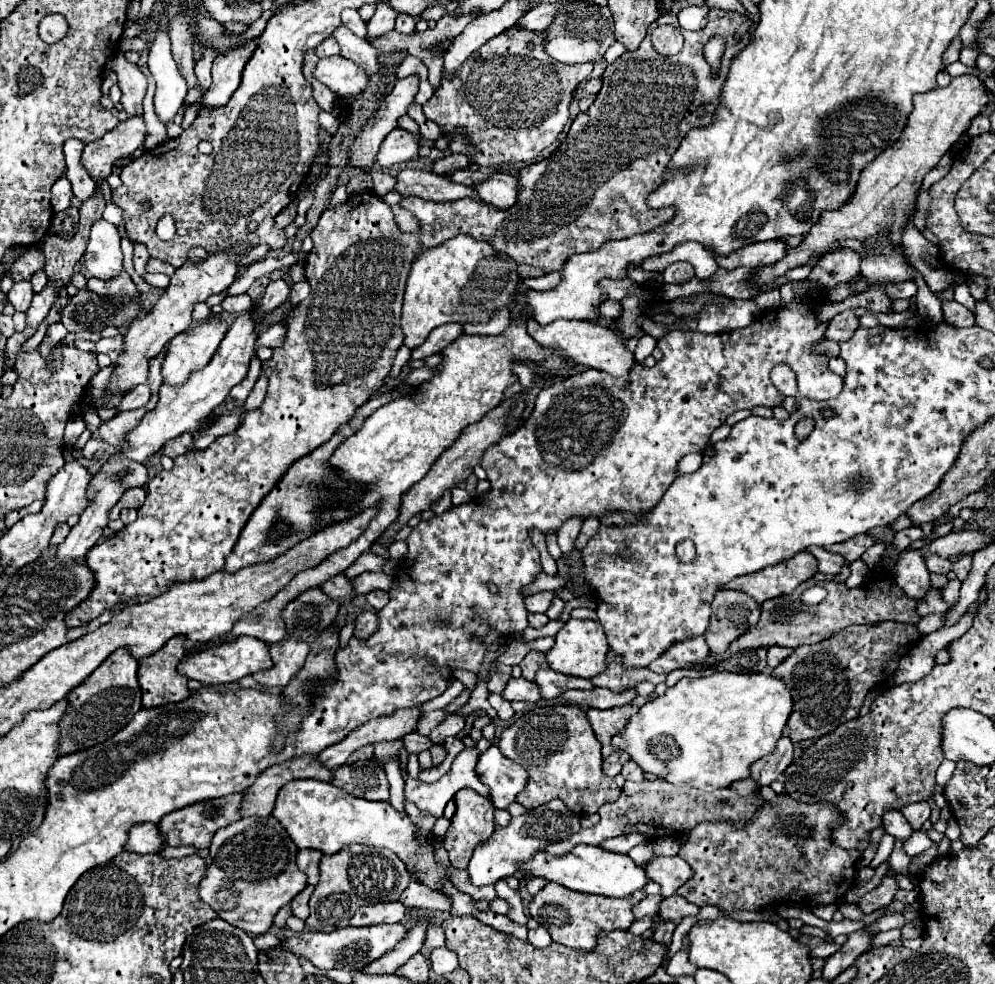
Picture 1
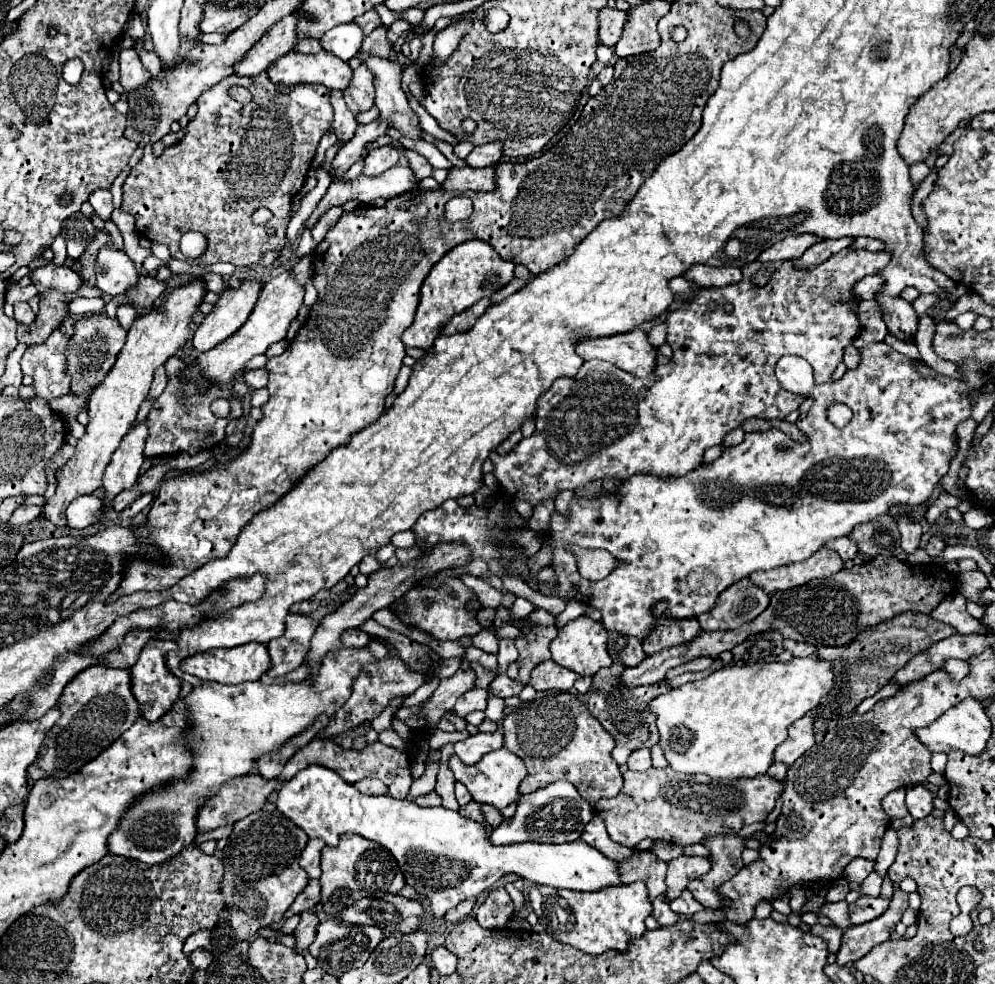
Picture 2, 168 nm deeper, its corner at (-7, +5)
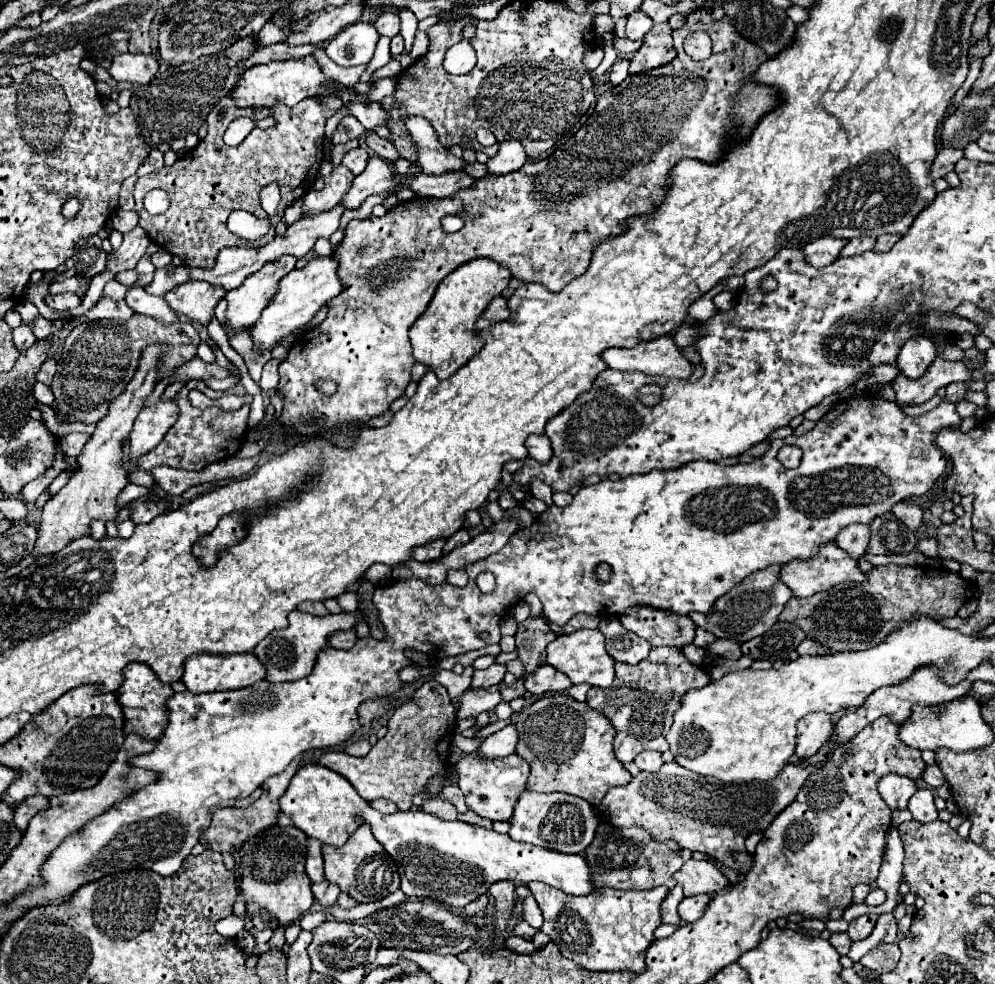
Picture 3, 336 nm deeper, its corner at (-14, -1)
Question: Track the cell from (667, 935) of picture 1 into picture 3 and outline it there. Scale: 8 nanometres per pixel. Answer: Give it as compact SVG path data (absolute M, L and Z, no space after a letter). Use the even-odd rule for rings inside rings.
M676 885L668 897L662 901L660 913L662 913L662 923L670 923L670 925L680 925L680 917L678 917L678 905L684 899L680 885Z

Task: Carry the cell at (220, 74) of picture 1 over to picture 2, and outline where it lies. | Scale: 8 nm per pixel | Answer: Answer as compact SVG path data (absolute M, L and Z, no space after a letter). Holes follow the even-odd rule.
M295 11L289 17L283 17L277 21L243 57L239 63L235 63L235 75L239 77L251 77L269 67L273 59L279 59L281 55L289 53L293 49L293 43L297 41L297 21L299 17L307 17L303 11Z

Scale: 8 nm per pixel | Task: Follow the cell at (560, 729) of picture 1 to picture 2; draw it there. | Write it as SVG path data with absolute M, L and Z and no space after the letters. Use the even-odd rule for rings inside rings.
M549 693L521 703L505 717L503 733L505 749L523 759L529 771L519 785L521 795L563 779L573 783L579 795L595 805L603 797L617 795L623 787L619 765L611 757L615 739L573 693Z

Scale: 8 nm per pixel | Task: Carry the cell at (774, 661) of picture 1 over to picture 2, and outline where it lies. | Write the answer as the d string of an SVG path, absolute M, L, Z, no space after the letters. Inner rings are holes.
M785 639L783 647L785 647L785 649L789 649L795 657L807 657L807 655L813 655L813 653L817 651L817 647L813 647L813 645L797 643L797 641L791 641L791 639Z

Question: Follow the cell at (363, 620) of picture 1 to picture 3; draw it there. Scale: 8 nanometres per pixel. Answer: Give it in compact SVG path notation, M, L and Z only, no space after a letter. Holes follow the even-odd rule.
M338 631L330 635L330 647L334 649L352 649L356 645L356 633L354 631Z

